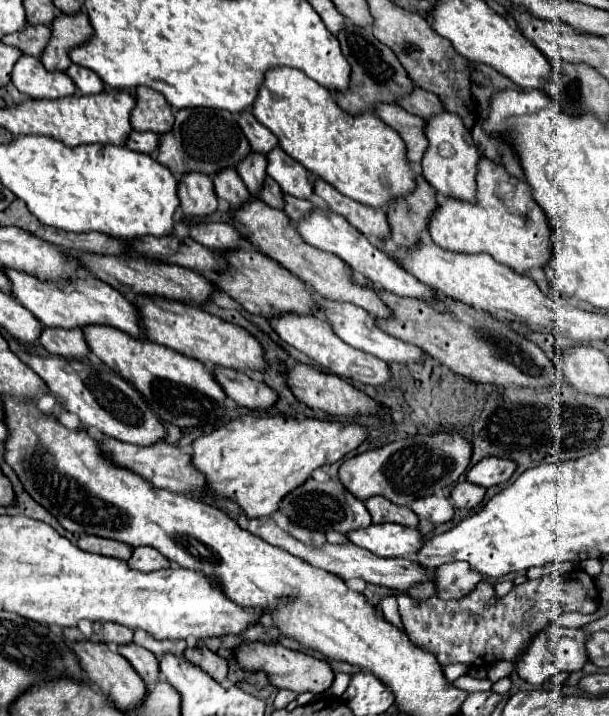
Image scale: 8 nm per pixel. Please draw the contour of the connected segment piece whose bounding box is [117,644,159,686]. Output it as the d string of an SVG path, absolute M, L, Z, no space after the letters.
M125 644L117 648L121 656L125 656L129 660L129 664L135 668L135 672L141 676L141 680L151 686L159 680L159 662L153 656L153 652L135 646L135 644Z

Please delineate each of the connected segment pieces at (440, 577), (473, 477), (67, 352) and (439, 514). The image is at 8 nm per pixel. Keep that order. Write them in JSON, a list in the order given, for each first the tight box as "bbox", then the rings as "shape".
[{"bbox":[433,562,481,598],"shape":[[[451,562],[435,570],[433,582],[435,582],[435,596],[463,598],[481,582],[481,574],[473,572],[467,566],[467,562]]]},{"bbox":[467,456,515,488],"shape":[[[487,456],[483,460],[479,460],[469,472],[467,472],[467,480],[475,482],[483,488],[491,488],[499,482],[507,482],[511,478],[511,474],[515,472],[515,462],[511,462],[509,458],[495,458],[495,456]]]},{"bbox":[39,326,89,358],"shape":[[[45,326],[41,330],[39,342],[47,352],[63,358],[83,358],[89,354],[81,330],[51,330]]]},{"bbox":[411,496,455,524],"shape":[[[429,496],[429,498],[419,498],[411,506],[417,516],[431,520],[433,524],[443,524],[449,522],[455,514],[455,508],[445,496]]]}]

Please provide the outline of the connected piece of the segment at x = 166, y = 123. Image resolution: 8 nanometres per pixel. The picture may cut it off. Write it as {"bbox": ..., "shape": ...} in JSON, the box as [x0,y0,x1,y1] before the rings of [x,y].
{"bbox":[131,86,173,134],"shape":[[[139,86],[135,96],[135,108],[131,112],[131,126],[141,132],[149,130],[155,134],[165,134],[171,130],[173,122],[173,108],[167,104],[163,94]]]}

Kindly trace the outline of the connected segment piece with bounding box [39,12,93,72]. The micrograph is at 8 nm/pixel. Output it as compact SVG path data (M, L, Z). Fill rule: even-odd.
M85 12L77 14L59 14L51 22L51 38L41 54L41 64L47 70L61 70L65 72L71 66L69 48L83 44L93 34L89 18Z

